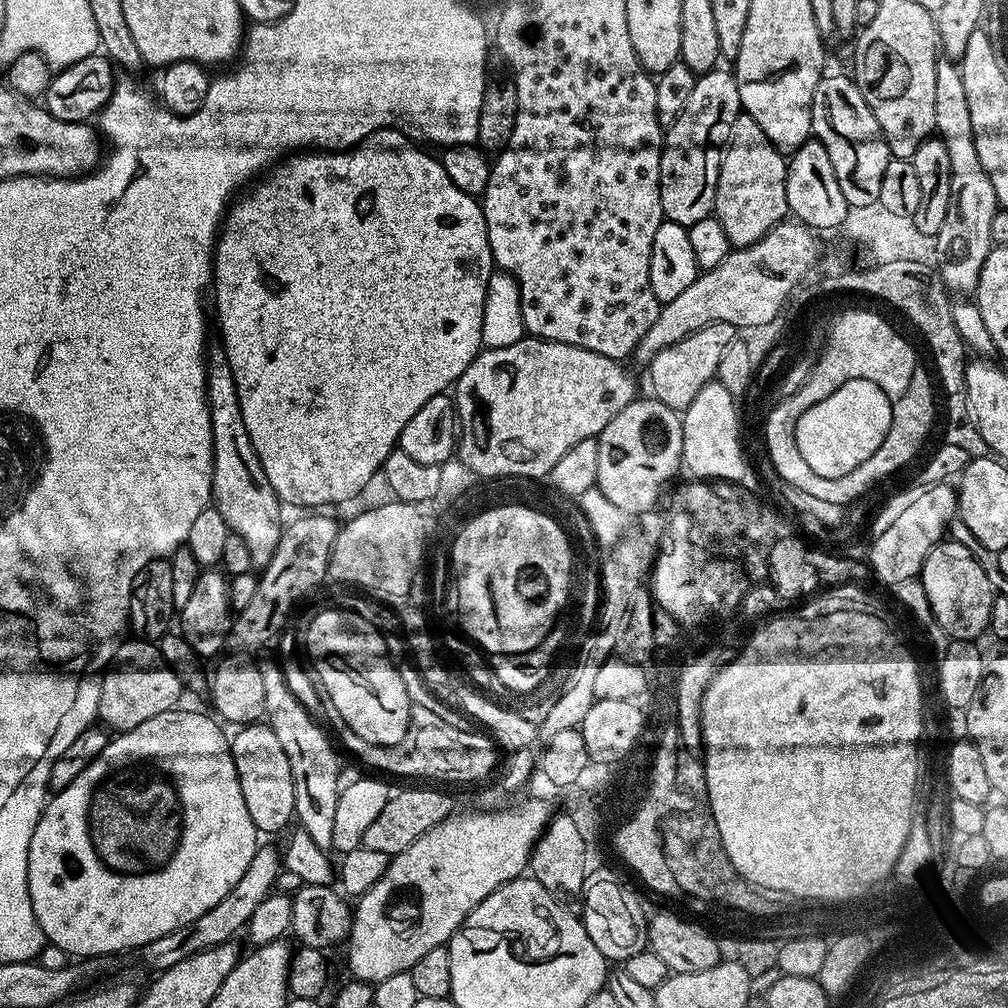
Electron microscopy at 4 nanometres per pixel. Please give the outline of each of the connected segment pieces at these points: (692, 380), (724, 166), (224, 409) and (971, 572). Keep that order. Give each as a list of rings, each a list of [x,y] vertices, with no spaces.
[[[714,322],[686,338],[682,342],[674,342],[674,346],[666,346],[662,354],[658,354],[647,365],[646,372],[652,379],[651,395],[661,400],[666,406],[677,410],[683,410],[698,398],[702,386],[713,383],[716,380],[718,362],[722,362],[722,353],[726,346],[730,346],[732,340],[737,339],[738,330],[726,322]]]
[[[741,111],[732,127],[732,138],[720,160],[714,205],[715,218],[722,222],[722,230],[726,230],[733,249],[748,248],[758,242],[789,215],[786,202],[787,173],[785,153],[779,152],[770,138],[762,134],[762,126],[758,126],[748,112]]]
[[[209,339],[206,344],[206,383],[208,386],[208,409],[210,410],[210,430],[214,466],[212,467],[211,503],[226,518],[229,533],[240,535],[250,550],[250,558],[257,569],[262,570],[274,558],[282,531],[280,508],[282,502],[276,496],[258,454],[246,434],[246,422],[242,422],[242,406],[238,402],[238,390],[234,374],[230,370],[228,355],[219,339]]]
[[[951,538],[936,544],[934,550],[928,552],[918,579],[926,590],[930,610],[938,626],[942,626],[945,637],[976,642],[983,632],[989,631],[994,589],[986,572],[966,546]]]

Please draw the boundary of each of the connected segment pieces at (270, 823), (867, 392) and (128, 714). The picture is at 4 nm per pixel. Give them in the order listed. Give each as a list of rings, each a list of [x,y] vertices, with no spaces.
[[[267,723],[246,724],[237,732],[240,733],[236,737],[231,737],[230,747],[234,766],[238,770],[238,782],[242,786],[242,798],[246,798],[246,810],[250,810],[250,818],[257,833],[283,833],[289,827],[287,824],[293,823],[296,814],[290,762],[282,751],[274,730],[270,730]]]
[[[846,382],[838,386],[830,398],[822,398],[822,402],[810,406],[810,410],[796,419],[798,450],[814,469],[814,474],[830,479],[850,474],[854,466],[860,466],[878,446],[882,446],[892,425],[892,406],[893,401],[888,400],[874,382]]]
[[[128,638],[116,649],[110,667],[103,673],[100,682],[100,701],[98,702],[98,720],[101,725],[115,730],[117,733],[129,732],[134,726],[146,722],[146,718],[154,718],[163,712],[171,712],[180,700],[182,681],[174,669],[168,667],[160,657],[160,649],[151,640]]]

